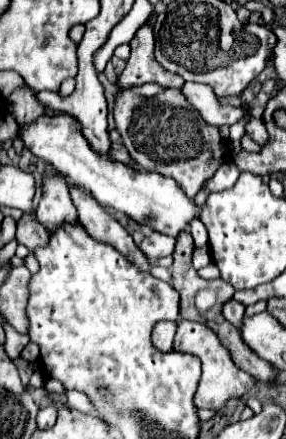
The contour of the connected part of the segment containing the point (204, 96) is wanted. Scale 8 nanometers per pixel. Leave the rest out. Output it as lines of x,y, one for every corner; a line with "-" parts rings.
185,83
181,87
181,93
187,97
187,101
193,105
193,109
199,111
199,115
211,123
211,125
233,125
243,109
241,107
235,107
231,103
223,103
219,101
215,95
213,95
213,89
209,85
199,85
199,83

